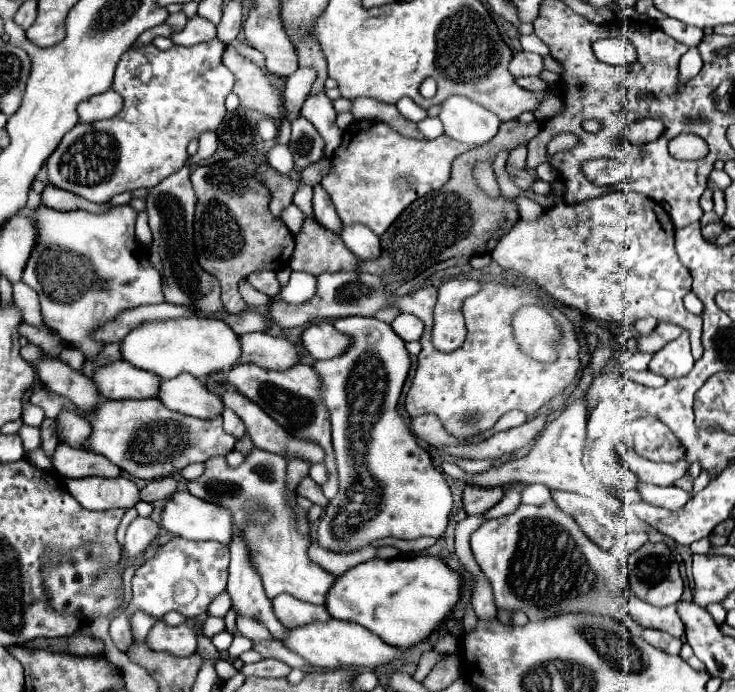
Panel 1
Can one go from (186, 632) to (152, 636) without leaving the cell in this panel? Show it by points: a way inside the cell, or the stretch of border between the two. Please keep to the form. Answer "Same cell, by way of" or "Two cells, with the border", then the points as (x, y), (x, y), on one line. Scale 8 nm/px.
Same cell, by way of (177, 643), (155, 638)

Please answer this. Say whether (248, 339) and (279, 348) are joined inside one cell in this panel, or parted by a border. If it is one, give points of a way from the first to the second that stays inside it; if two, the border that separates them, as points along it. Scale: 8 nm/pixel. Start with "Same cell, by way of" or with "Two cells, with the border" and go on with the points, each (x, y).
Same cell, by way of (264, 345)

